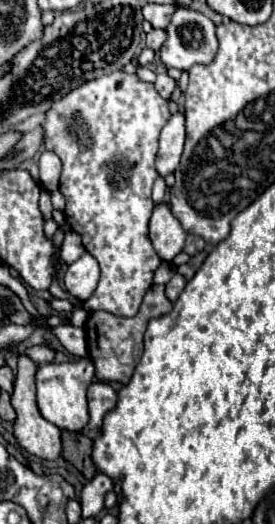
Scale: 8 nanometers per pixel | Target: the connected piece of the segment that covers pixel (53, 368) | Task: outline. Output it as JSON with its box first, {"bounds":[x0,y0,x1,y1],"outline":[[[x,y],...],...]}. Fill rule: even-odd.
{"bounds":[36,359,94,433],"outline":[[[90,359],[70,361],[70,363],[46,363],[40,365],[36,373],[38,385],[38,407],[44,419],[54,423],[58,429],[80,433],[88,425],[88,387],[94,379],[94,365]]]}

